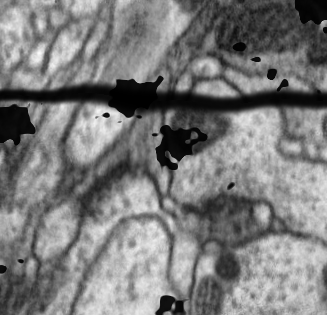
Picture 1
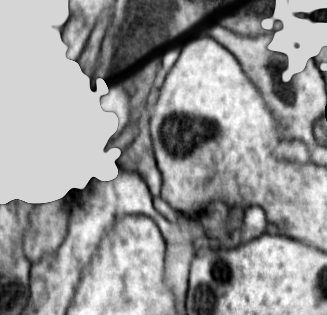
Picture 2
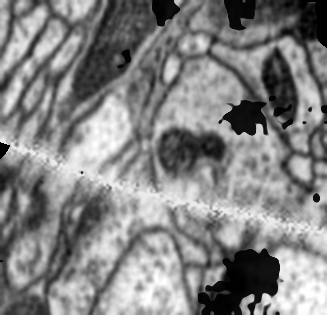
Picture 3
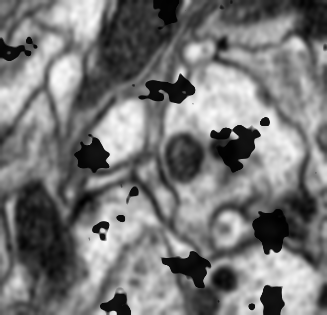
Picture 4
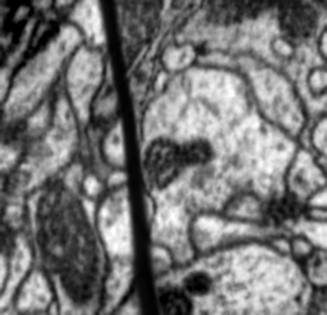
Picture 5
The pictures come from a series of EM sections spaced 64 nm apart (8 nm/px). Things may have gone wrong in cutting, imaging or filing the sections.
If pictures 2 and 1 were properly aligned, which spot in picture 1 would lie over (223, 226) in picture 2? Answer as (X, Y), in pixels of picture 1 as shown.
(230, 219)

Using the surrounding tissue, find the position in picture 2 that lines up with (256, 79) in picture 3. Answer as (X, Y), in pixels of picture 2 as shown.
(256, 66)

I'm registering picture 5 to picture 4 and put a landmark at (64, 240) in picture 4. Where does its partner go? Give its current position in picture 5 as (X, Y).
(86, 236)

